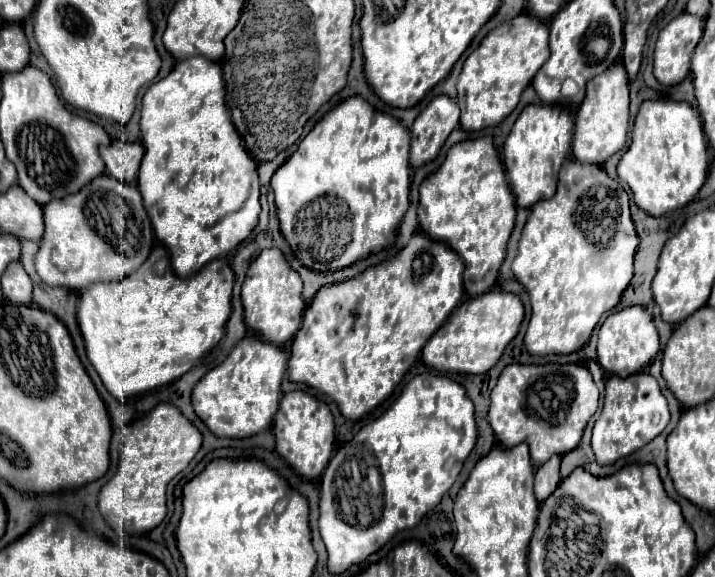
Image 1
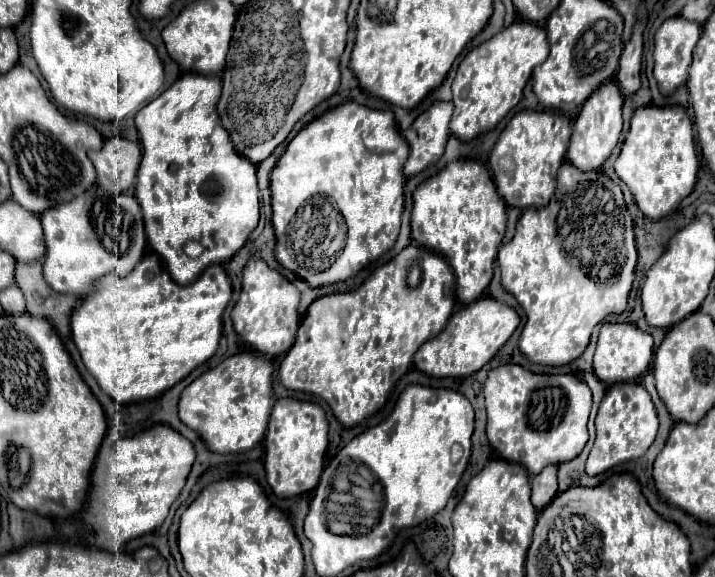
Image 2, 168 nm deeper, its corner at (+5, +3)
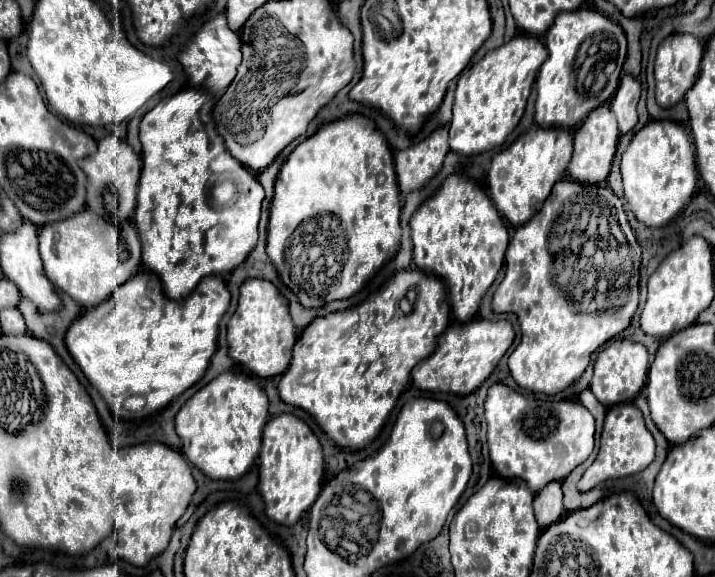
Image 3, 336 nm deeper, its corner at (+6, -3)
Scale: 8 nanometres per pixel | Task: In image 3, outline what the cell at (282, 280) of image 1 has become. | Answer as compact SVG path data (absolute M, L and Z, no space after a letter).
M248 278L240 286L240 302L228 322L226 340L228 354L250 374L258 378L272 378L286 372L292 358L292 346L296 344L296 330L288 312L288 302L272 282L262 278Z

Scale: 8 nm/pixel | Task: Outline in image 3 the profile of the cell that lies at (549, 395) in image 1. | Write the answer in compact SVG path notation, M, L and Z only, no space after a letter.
M494 384L486 398L488 448L502 478L522 478L536 494L552 480L566 478L594 450L594 416L572 400L534 400L504 384Z

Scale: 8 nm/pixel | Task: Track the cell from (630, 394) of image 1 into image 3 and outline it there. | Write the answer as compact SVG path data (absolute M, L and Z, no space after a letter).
M630 402L616 404L616 406L608 408L608 412L606 412L598 456L596 456L594 464L580 478L578 490L588 492L594 486L602 484L604 480L616 480L616 478L624 478L624 476L630 476L630 474L638 474L652 460L654 460L654 438L648 432L648 428L644 426L642 412Z

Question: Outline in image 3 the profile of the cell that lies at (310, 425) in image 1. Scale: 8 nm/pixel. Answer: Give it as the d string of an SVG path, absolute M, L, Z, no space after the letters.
M292 414L274 416L264 428L260 450L258 490L264 498L264 514L282 526L294 526L302 518L302 514L316 502L316 496L322 490L322 476L322 446L308 424Z

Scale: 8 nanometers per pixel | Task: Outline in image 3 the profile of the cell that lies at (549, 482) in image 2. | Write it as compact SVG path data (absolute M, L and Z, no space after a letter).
M550 482L534 496L534 514L542 530L546 530L550 524L558 522L564 516L560 482Z

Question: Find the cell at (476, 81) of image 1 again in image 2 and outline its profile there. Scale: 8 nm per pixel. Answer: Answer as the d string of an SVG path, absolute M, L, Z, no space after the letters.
M513 22L487 42L471 50L461 60L457 76L453 80L455 112L451 118L450 132L459 140L471 140L481 132L493 130L499 120L521 100L521 92L533 68L545 62L547 54L549 42L545 38L545 30L531 22Z

